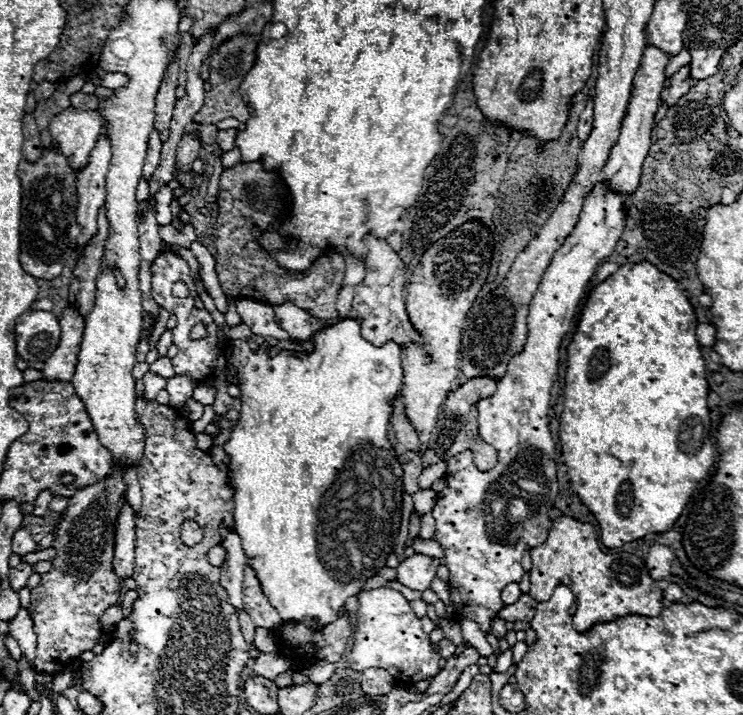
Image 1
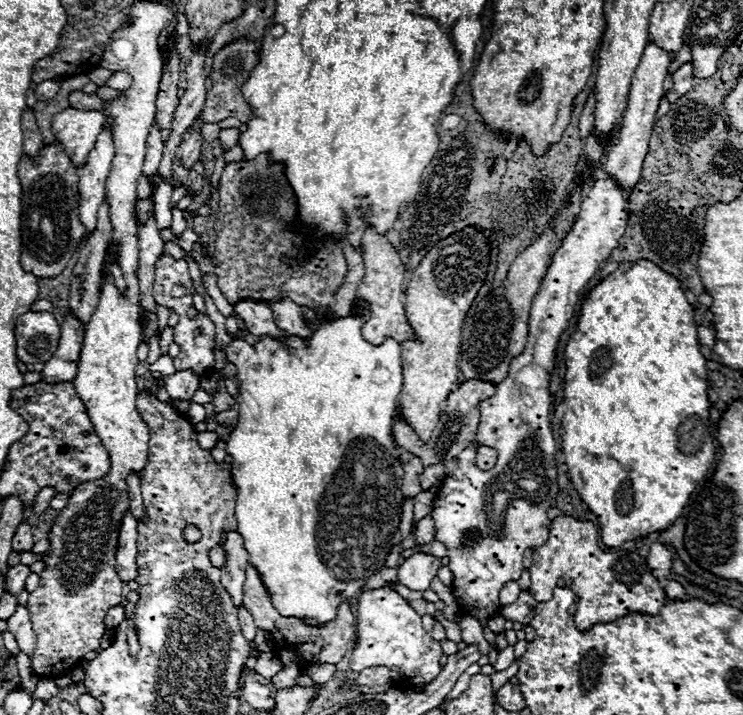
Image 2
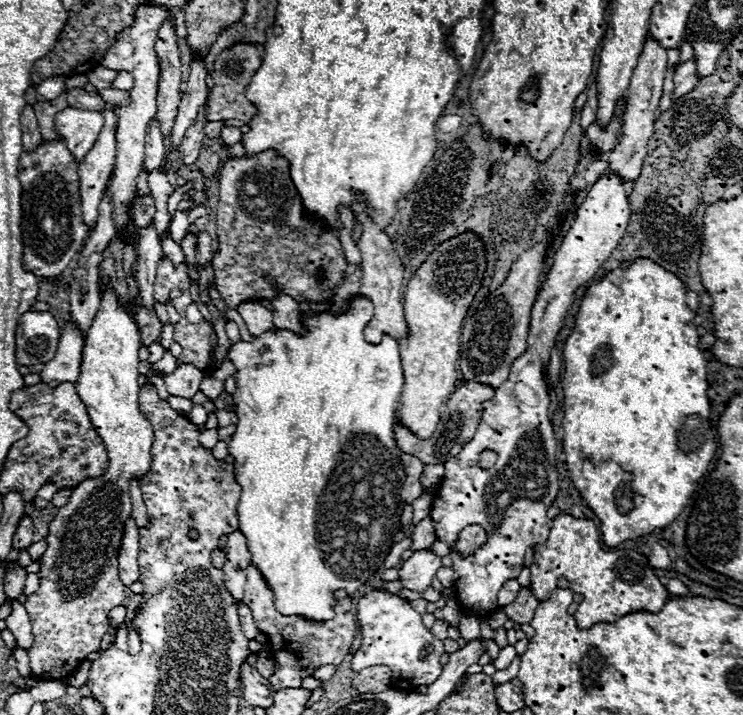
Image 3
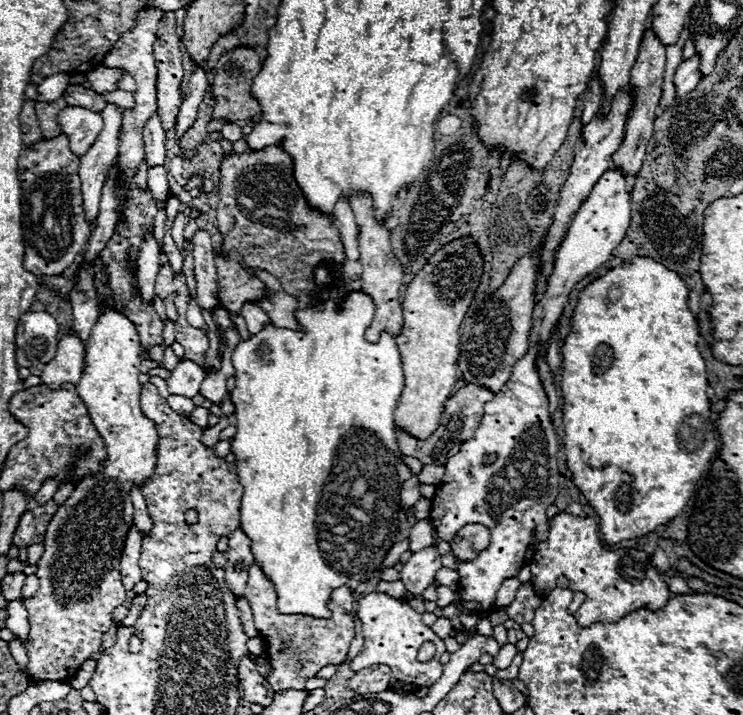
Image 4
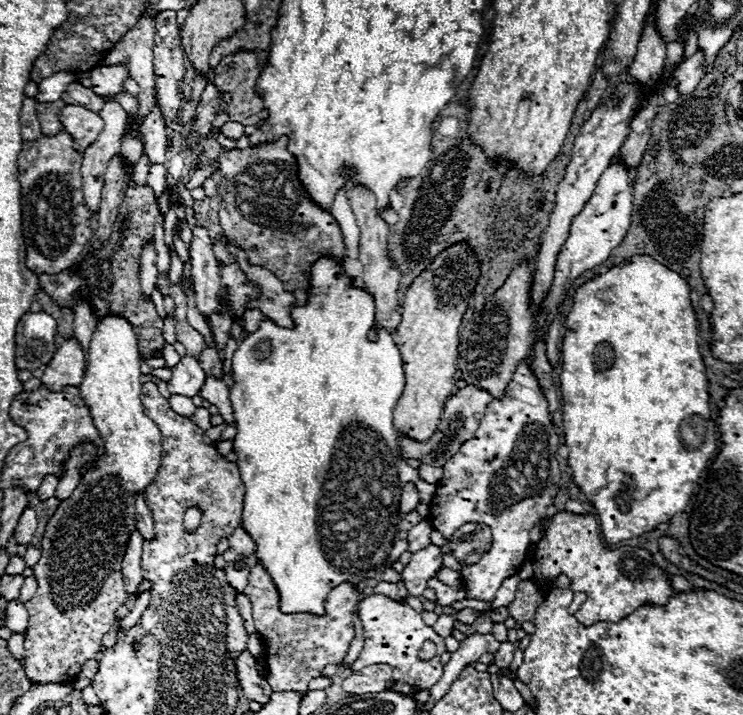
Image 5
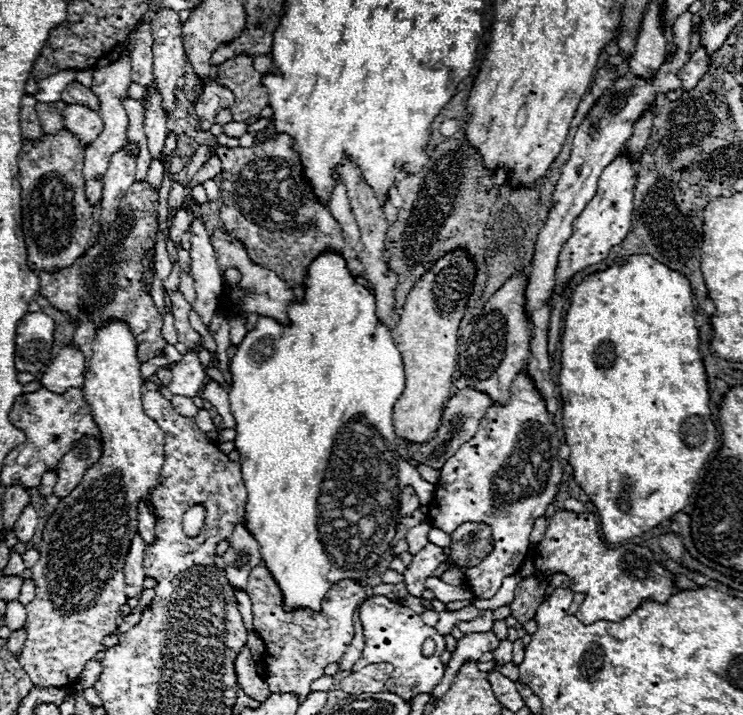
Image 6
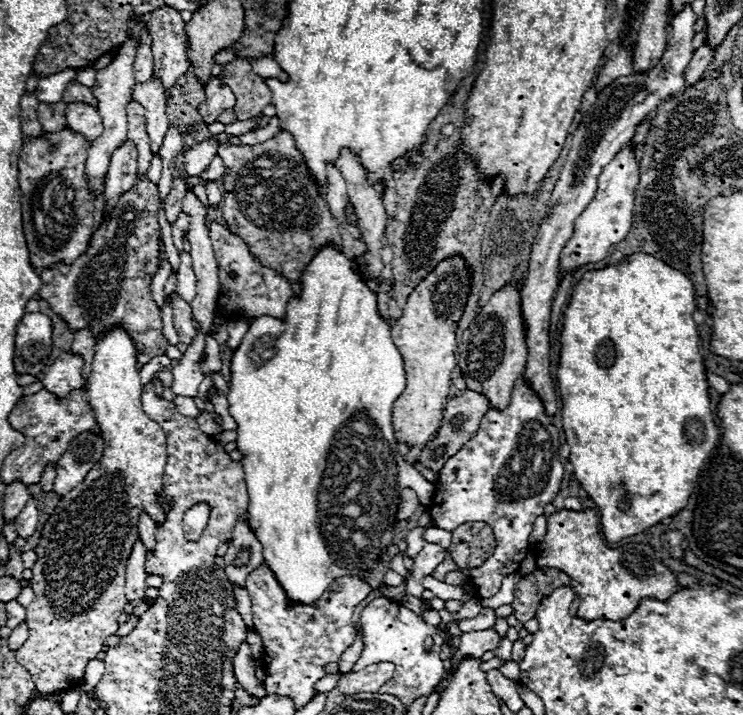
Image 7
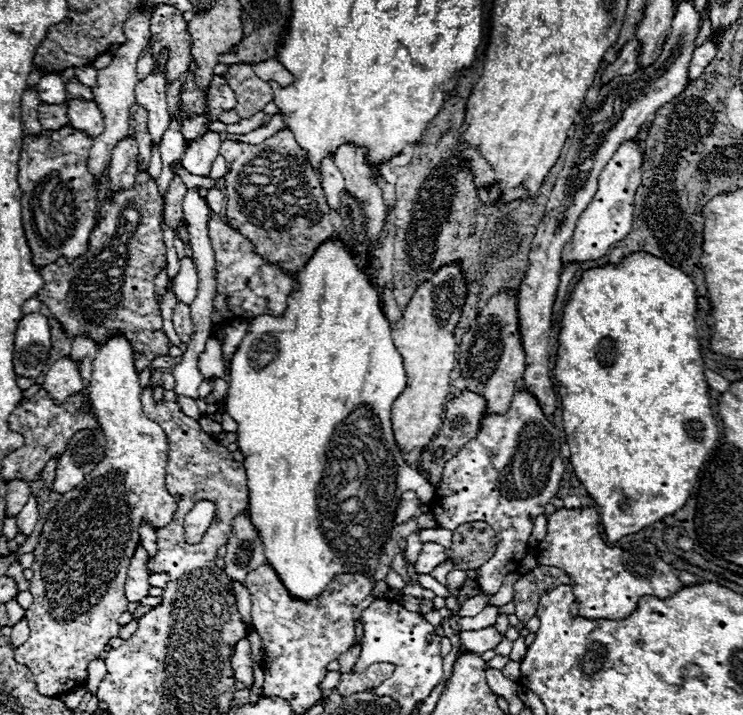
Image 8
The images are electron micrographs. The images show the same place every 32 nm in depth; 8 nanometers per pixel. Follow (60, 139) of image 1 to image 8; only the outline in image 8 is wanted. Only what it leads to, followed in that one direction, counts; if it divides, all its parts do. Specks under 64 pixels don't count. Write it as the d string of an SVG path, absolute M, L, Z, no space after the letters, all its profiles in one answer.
M94 100L68 102L68 122L76 130L88 132L92 138L96 138L104 130L104 116L102 116L102 112Z

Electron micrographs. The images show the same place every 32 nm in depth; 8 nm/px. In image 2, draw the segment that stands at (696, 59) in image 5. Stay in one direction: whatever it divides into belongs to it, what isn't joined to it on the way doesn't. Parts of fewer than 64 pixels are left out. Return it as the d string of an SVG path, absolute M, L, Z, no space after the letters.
M692 62L682 64L682 66L672 74L672 78L674 78L674 88L666 94L670 102L676 102L680 96L684 96L688 90L692 90L692 88L696 86L696 82L698 82L698 80L694 78L694 66L692 66Z

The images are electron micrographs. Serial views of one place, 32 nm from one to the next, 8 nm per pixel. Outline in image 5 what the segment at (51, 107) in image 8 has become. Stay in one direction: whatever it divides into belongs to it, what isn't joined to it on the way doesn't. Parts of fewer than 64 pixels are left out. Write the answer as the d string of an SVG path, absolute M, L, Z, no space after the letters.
M56 100L52 104L42 104L42 102L36 104L36 112L38 112L40 124L42 124L42 130L44 130L46 136L54 136L62 130L60 112L62 112L64 106L66 106L64 100Z

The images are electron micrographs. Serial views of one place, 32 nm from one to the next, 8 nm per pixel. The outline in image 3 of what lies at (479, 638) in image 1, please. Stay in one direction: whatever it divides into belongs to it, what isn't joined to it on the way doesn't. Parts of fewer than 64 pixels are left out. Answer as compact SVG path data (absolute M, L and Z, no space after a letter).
M470 612L462 614L460 626L462 626L462 636L464 636L466 640L480 638L480 620L478 620L474 614L470 614Z

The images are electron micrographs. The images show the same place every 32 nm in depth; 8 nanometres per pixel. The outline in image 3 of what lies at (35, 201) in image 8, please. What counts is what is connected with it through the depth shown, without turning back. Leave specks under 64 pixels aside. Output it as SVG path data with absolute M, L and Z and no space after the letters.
M56 138L52 142L42 142L36 152L24 150L20 154L18 178L22 184L22 242L24 242L22 266L24 266L24 270L28 270L36 276L44 276L44 278L60 276L64 272L64 268L76 258L76 254L82 250L86 238L90 236L90 228L82 222L78 162L66 148L64 138Z

